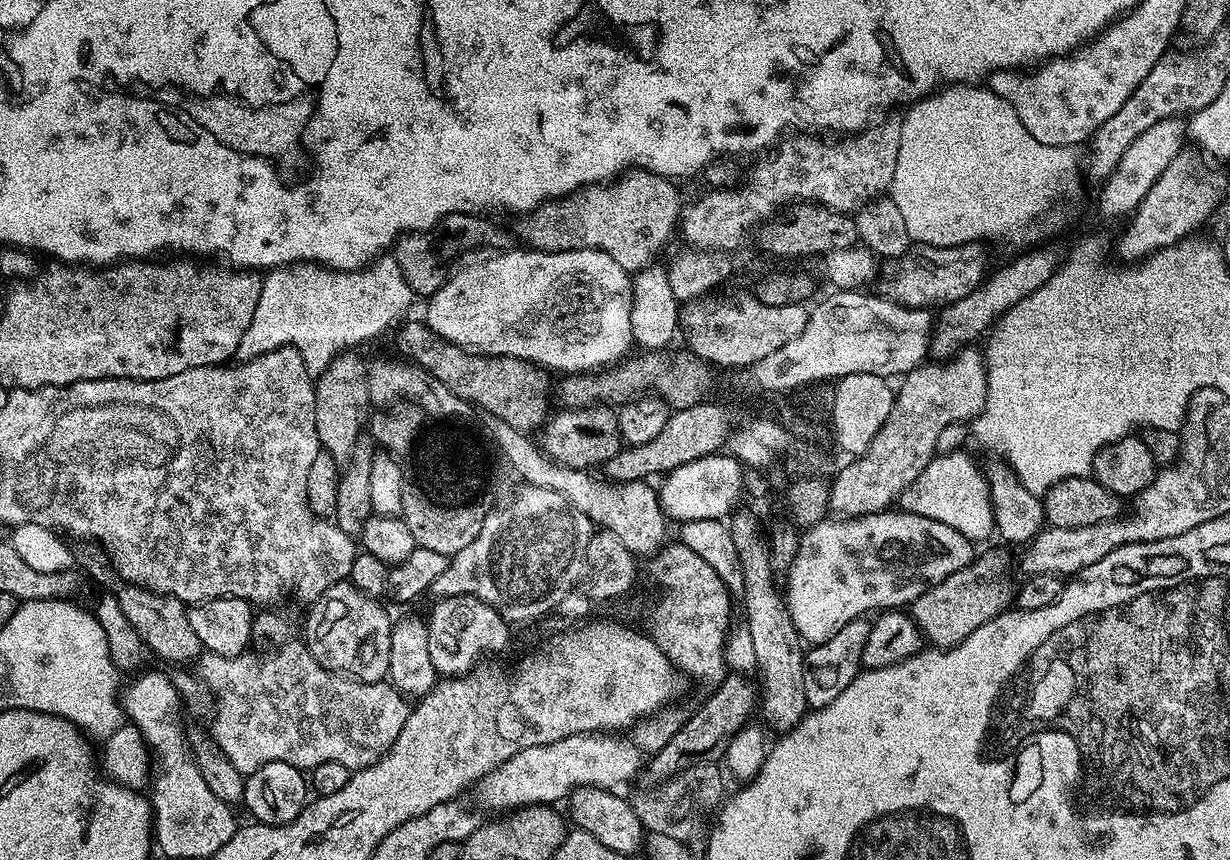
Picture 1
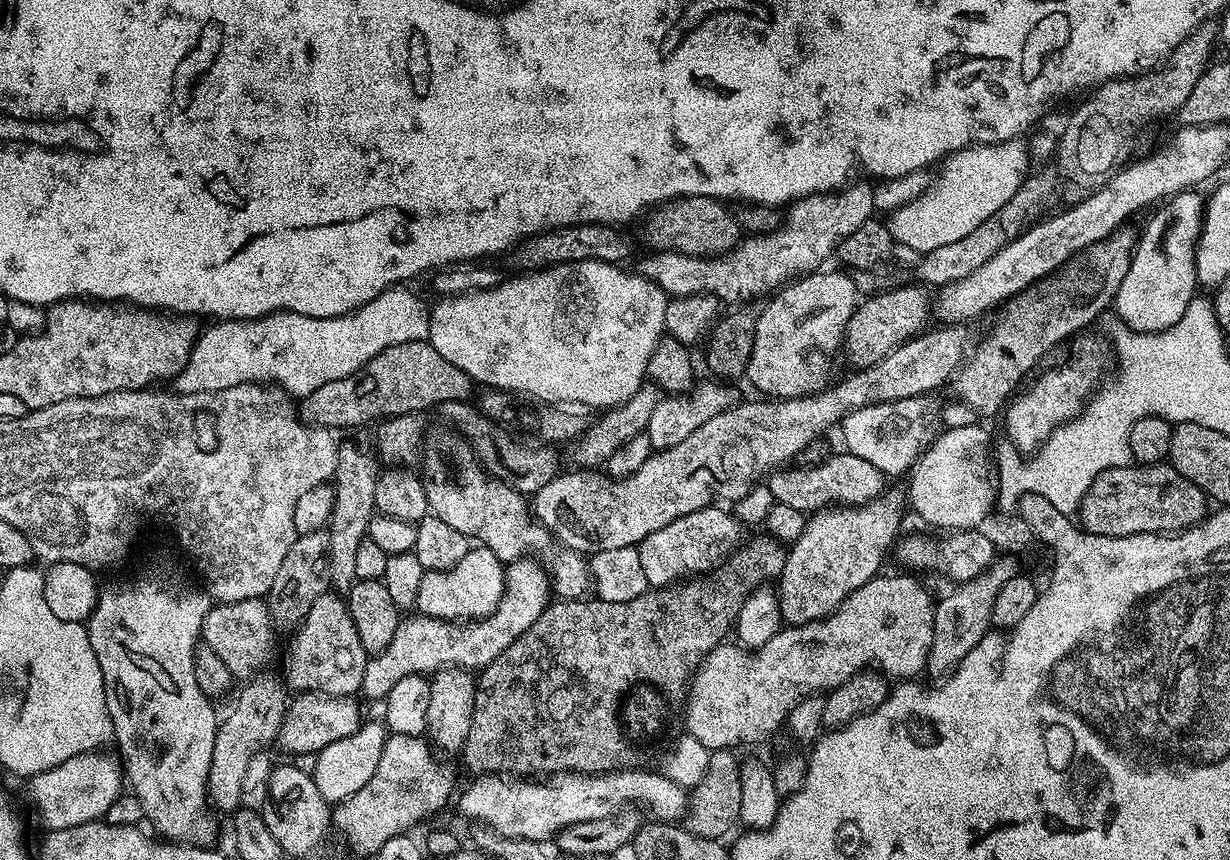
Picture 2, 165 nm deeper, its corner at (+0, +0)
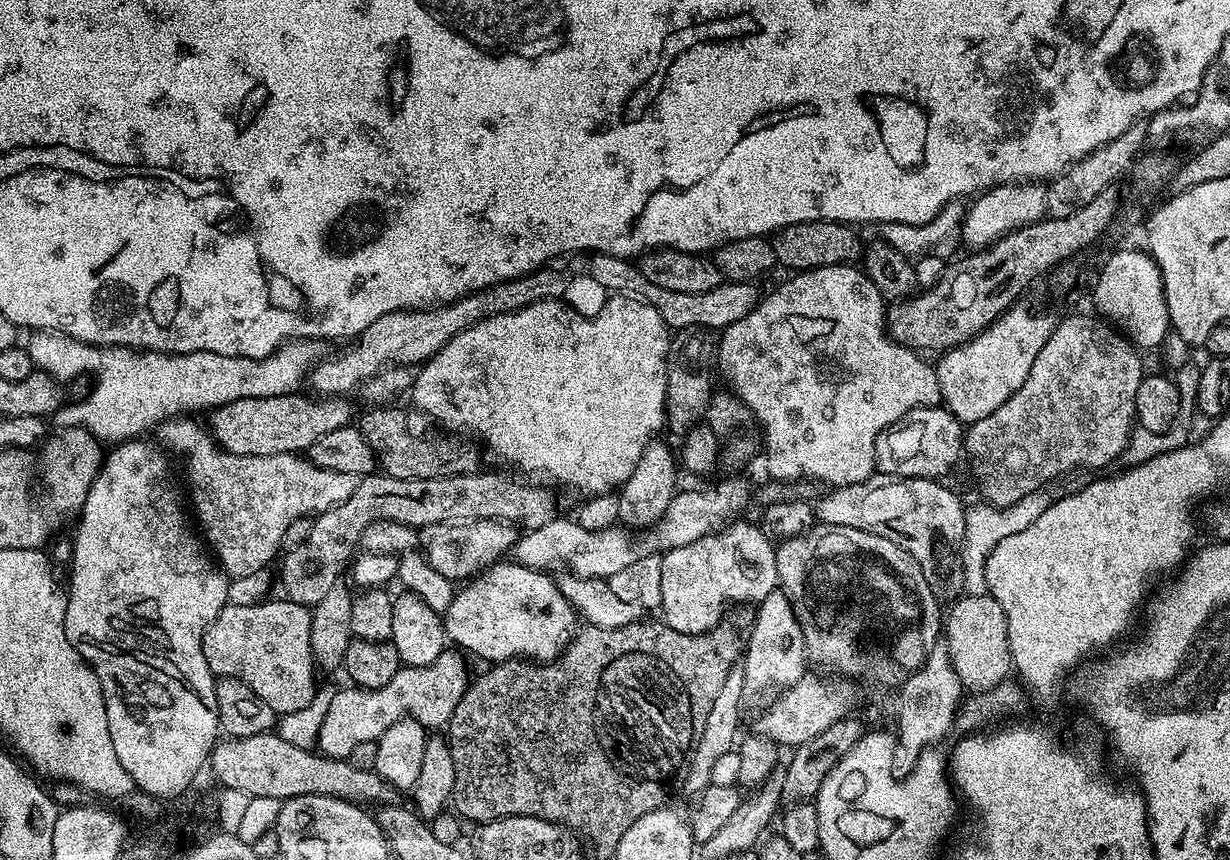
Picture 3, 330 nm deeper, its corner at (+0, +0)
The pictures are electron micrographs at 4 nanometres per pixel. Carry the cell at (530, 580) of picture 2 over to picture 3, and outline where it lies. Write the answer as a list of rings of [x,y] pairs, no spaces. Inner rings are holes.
[[[445,650],[430,666],[401,666],[398,674],[381,688],[347,686],[332,696],[324,717],[320,720],[320,733],[316,740],[319,751],[334,760],[348,760],[357,746],[379,740],[394,722],[405,718],[417,720],[426,730],[440,730],[452,719],[462,694],[470,683],[465,657],[456,650]]]

